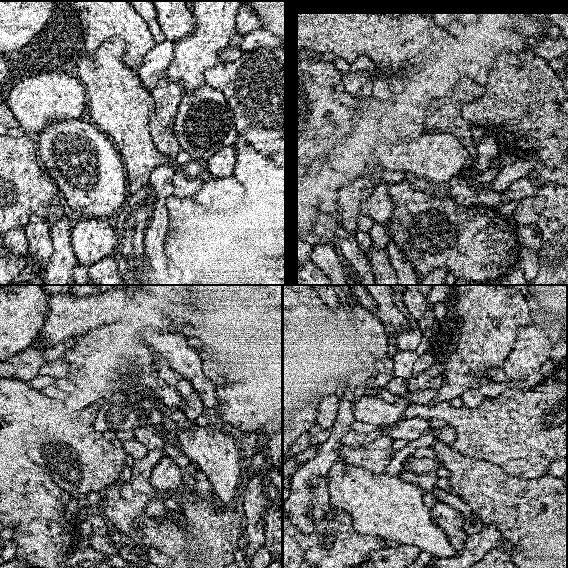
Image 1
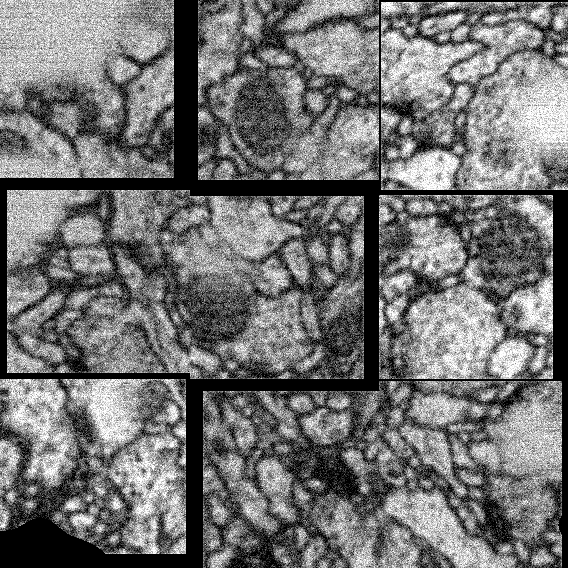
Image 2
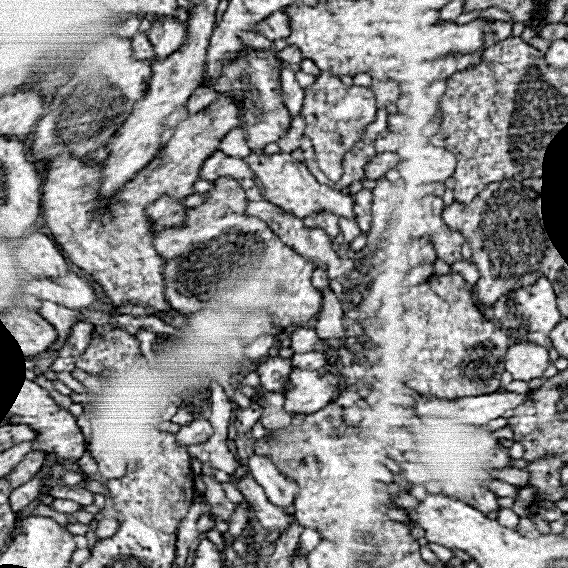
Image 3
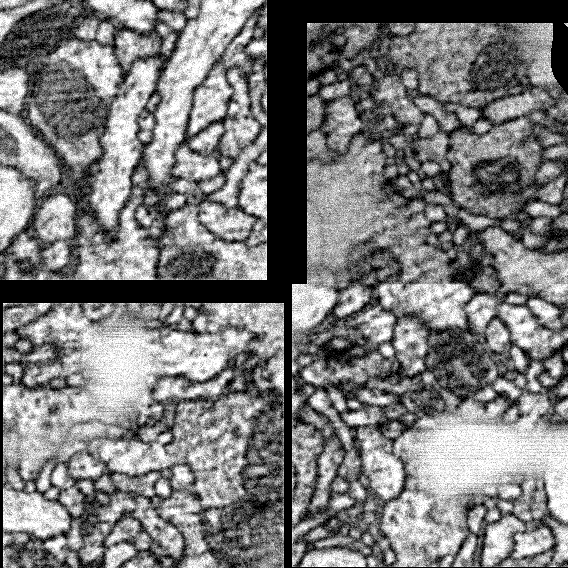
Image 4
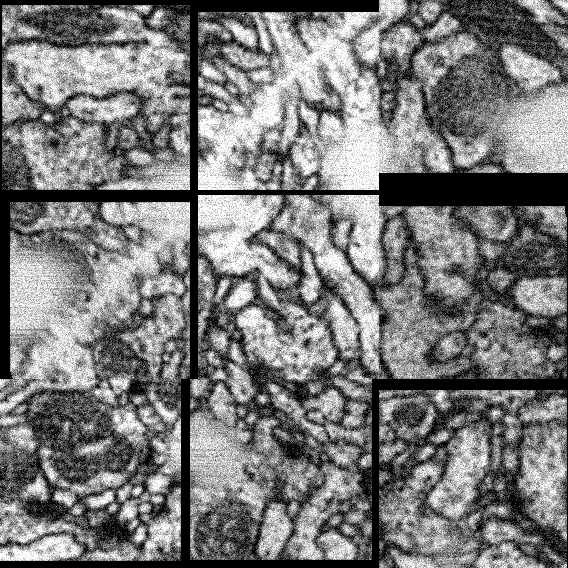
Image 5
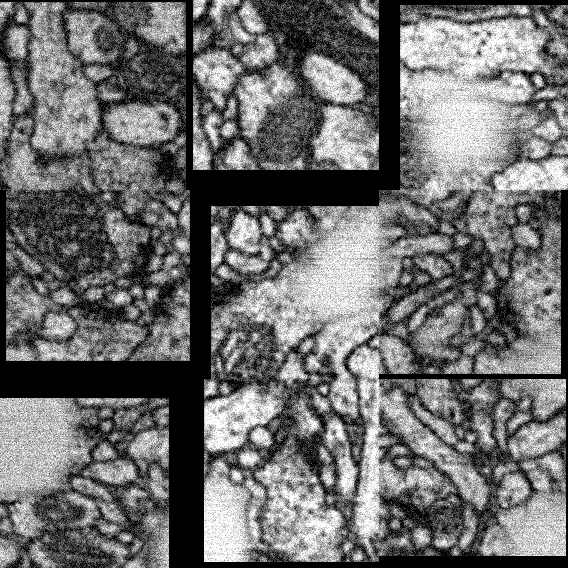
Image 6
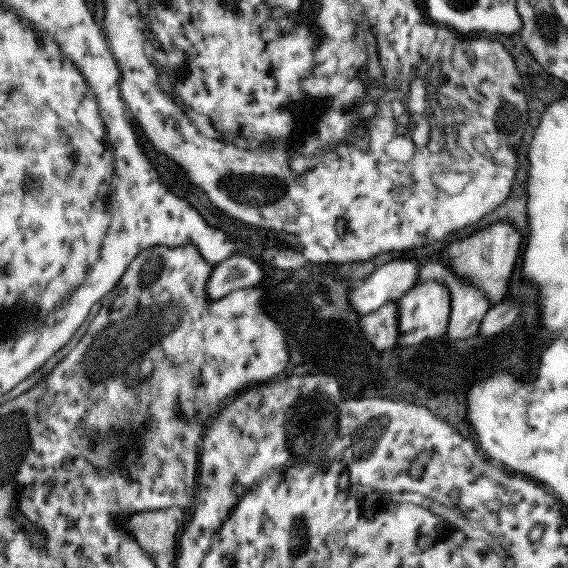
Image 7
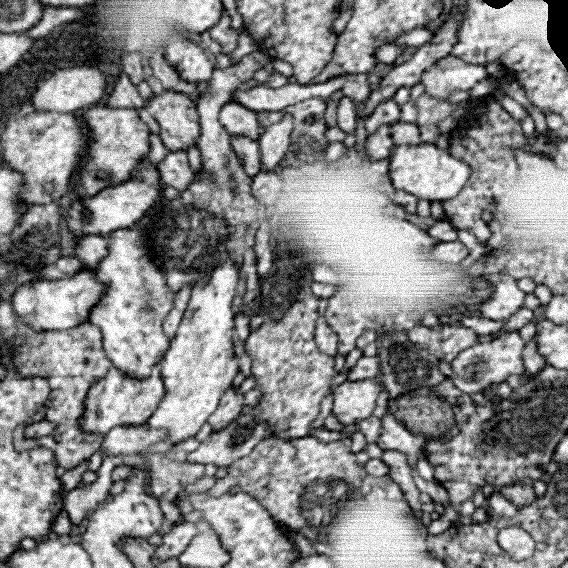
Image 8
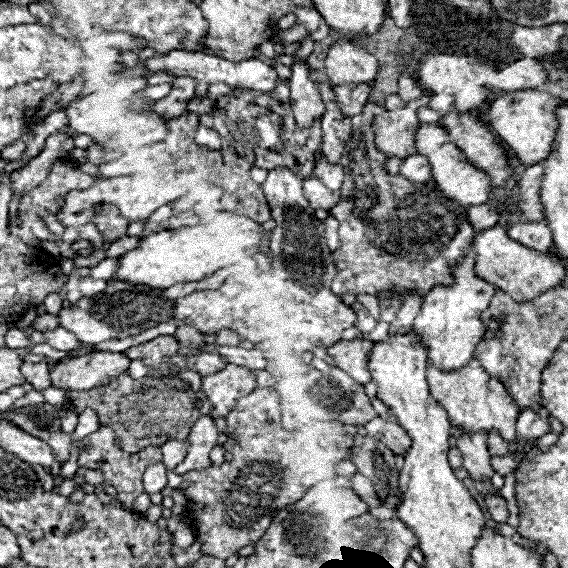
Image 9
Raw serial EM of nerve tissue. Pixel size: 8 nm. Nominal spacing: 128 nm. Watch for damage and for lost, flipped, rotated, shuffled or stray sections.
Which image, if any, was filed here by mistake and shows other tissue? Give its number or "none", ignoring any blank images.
7

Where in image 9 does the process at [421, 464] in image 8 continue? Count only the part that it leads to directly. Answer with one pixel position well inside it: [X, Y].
[155, 478]

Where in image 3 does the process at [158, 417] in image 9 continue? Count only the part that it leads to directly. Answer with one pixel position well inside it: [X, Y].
[402, 440]

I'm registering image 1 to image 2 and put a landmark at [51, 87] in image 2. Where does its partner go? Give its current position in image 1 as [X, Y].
[106, 94]

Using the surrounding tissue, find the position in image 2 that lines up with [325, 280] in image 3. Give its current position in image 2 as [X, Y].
[311, 326]

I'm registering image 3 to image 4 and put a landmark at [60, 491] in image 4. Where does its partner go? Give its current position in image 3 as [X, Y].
[360, 185]

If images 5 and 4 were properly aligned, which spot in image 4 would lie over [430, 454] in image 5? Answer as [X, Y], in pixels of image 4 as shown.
[410, 445]

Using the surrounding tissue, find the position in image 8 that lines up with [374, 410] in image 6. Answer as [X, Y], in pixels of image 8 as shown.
[229, 230]

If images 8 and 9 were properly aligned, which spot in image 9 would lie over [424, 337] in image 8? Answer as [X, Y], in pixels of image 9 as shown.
[156, 343]

